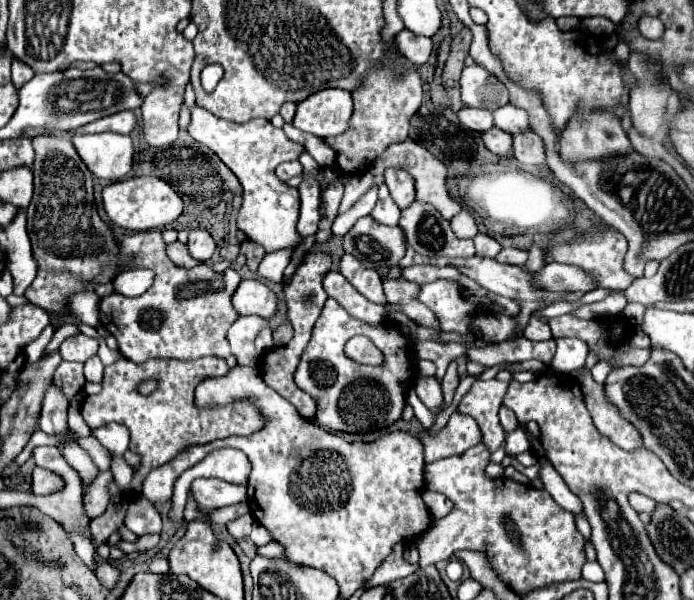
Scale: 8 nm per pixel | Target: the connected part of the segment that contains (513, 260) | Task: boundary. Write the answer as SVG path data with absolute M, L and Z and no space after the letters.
M504 248L498 256L498 262L502 264L516 264L516 266L524 266L528 260L528 252L518 250L518 248Z

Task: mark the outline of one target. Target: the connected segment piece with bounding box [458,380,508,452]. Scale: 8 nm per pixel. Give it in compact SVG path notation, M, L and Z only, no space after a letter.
M478 380L472 384L470 392L462 398L458 404L460 412L472 416L484 438L482 442L494 452L506 438L506 432L500 426L498 420L498 410L502 404L502 398L506 394L508 382L498 382L498 380Z

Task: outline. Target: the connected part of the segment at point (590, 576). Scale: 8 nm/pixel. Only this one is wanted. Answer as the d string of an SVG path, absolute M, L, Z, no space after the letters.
M586 562L582 568L582 578L590 582L604 582L604 572L598 562Z

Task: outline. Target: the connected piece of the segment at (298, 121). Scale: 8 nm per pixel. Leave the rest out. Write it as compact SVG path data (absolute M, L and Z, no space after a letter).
M320 90L298 104L294 126L320 138L346 132L352 116L352 94L346 90Z

